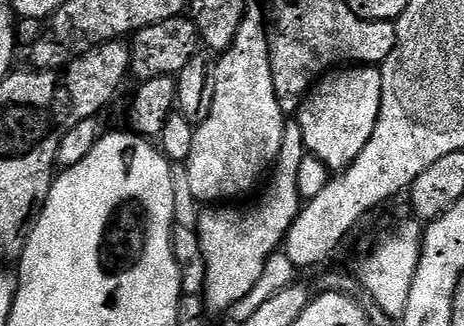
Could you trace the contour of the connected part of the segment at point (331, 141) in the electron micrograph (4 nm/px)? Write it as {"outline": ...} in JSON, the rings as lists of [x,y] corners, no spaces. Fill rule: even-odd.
{"outline":[[[356,65],[336,67],[323,74],[307,91],[303,102],[299,104],[297,120],[303,136],[303,148],[308,154],[316,157],[330,171],[342,171],[349,168],[353,159],[365,151],[365,143],[373,135],[373,127],[377,127],[377,115],[381,111],[382,68],[374,65]]]}

